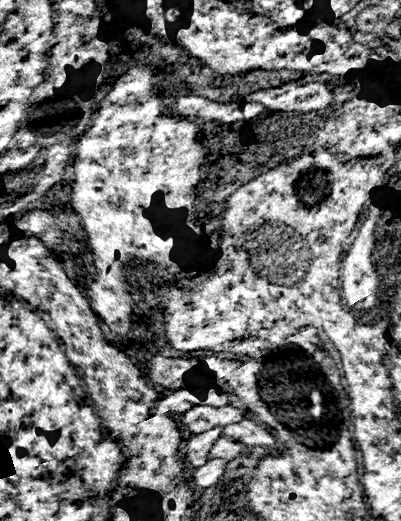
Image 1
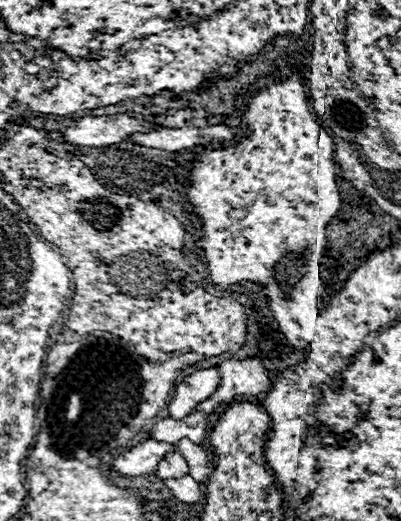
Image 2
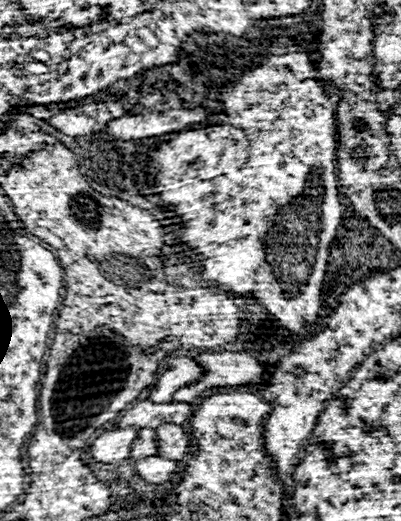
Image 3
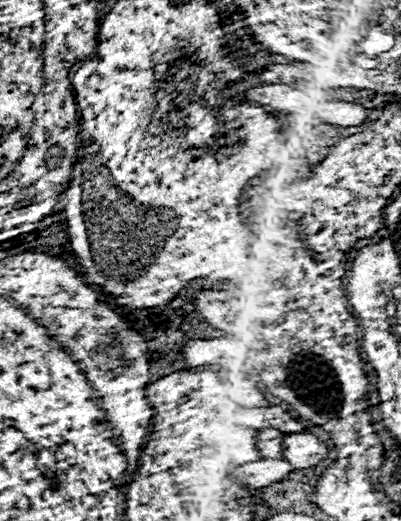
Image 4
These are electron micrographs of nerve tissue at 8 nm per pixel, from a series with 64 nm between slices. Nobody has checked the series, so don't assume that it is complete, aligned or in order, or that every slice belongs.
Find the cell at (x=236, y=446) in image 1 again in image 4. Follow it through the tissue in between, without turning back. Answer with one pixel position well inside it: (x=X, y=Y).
(x=270, y=442)

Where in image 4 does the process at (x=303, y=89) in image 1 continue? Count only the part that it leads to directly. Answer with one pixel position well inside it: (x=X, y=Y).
(x=339, y=114)

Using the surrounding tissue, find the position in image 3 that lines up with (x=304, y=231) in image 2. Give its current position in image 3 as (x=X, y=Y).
(x=307, y=211)

